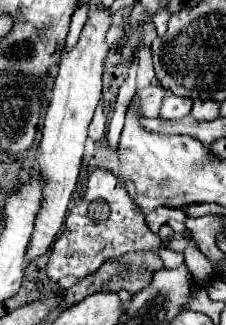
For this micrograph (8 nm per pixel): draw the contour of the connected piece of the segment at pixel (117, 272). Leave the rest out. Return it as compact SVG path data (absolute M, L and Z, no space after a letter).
M128 252L124 256L118 256L118 258L110 260L110 262L104 262L94 274L86 276L76 286L68 288L66 296L64 296L64 308L72 306L72 304L76 304L80 300L84 300L90 294L98 294L98 292L118 292L120 288L128 290L130 294L140 292L144 286L148 286L148 282L152 280L152 272L158 270L158 268L164 268L158 252Z

